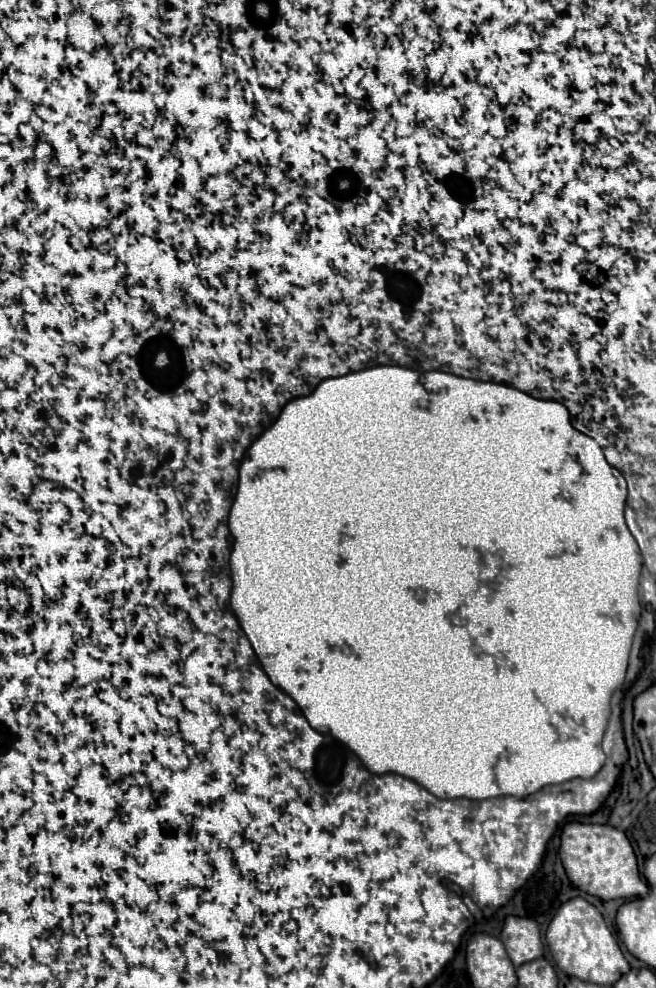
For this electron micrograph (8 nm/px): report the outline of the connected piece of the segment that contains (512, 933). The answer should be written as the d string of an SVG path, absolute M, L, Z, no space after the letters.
M506 917L500 939L506 945L506 951L516 967L542 957L540 929L534 919Z

